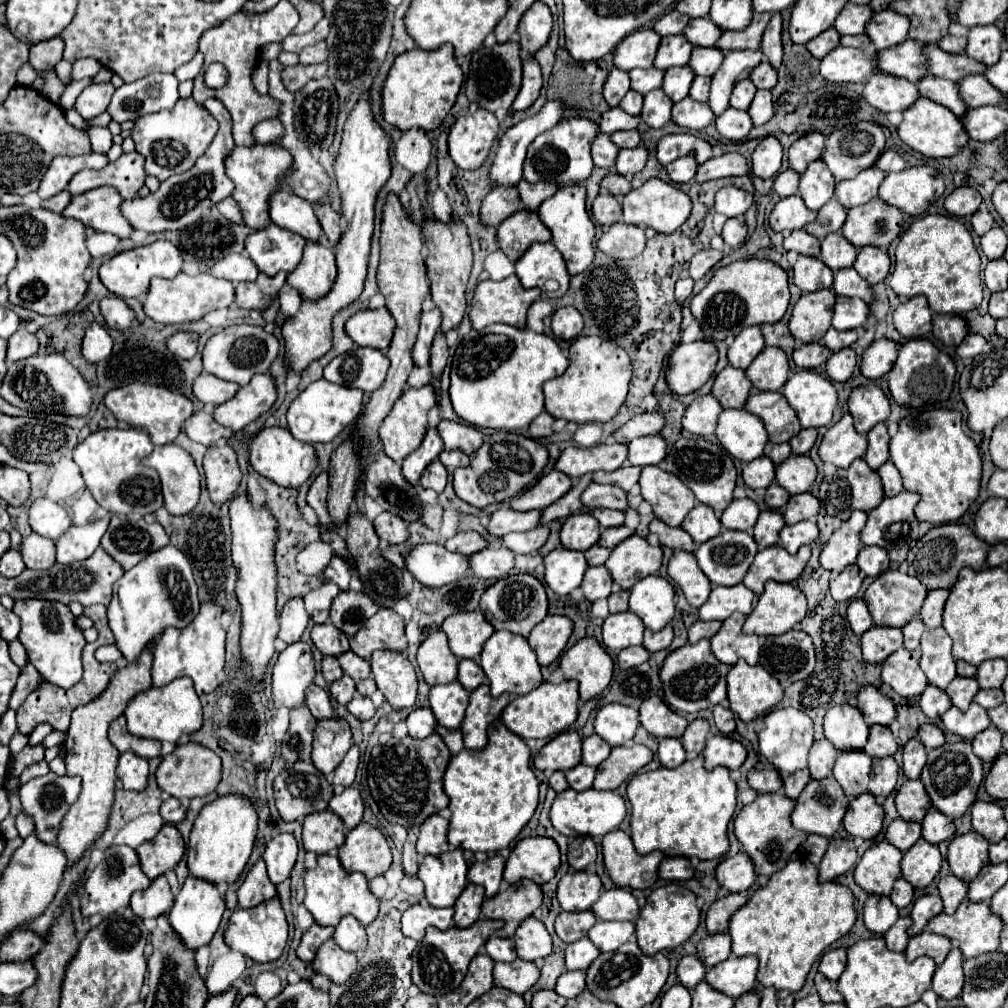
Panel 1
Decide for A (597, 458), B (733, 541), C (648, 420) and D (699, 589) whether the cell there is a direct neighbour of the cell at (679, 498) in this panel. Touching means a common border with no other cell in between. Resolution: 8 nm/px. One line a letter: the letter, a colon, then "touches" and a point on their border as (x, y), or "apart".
A: apart
B: apart
C: apart
D: apart

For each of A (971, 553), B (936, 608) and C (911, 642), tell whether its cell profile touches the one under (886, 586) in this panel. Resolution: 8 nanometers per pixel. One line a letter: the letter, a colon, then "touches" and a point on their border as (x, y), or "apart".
A: touches (919, 580)
B: touches (923, 603)
C: touches (910, 621)

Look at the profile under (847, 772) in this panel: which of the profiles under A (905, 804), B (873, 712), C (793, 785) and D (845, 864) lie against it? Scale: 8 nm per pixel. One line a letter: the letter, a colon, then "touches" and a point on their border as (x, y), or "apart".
A: apart
B: apart
C: apart
D: apart

